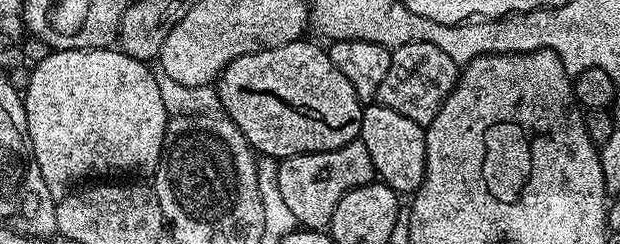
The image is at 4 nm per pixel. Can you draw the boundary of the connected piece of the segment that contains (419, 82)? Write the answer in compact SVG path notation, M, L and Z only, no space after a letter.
M415 42L402 44L392 51L390 69L378 88L375 101L386 108L394 108L406 120L414 120L414 124L427 127L438 116L442 104L450 96L456 86L458 67L442 48L434 48L434 44Z

